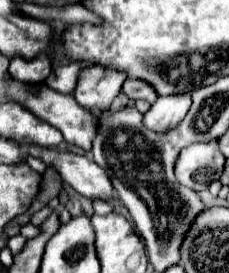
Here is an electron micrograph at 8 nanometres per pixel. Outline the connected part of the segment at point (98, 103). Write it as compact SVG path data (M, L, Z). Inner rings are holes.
M96 64L96 66L80 72L80 80L74 90L74 98L85 108L103 113L108 112L112 100L118 96L126 78L128 78L128 74L124 74L120 70L112 70L112 68Z

